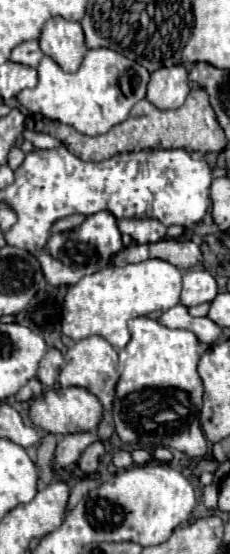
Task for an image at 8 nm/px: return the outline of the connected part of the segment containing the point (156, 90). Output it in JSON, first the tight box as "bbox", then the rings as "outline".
{"bbox":[148,66,190,110],"outline":[[[172,66],[152,72],[148,82],[148,100],[160,108],[170,110],[184,104],[190,92],[188,86],[188,70],[184,66]]]}

